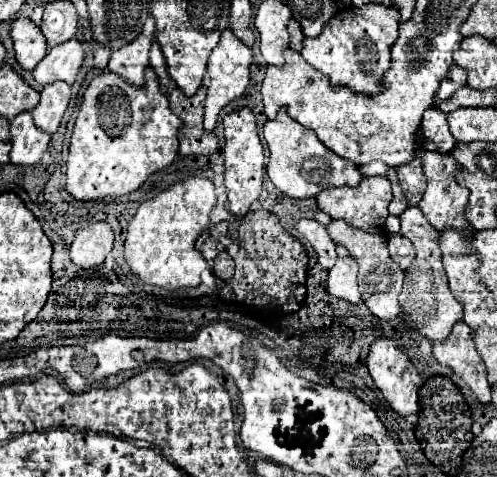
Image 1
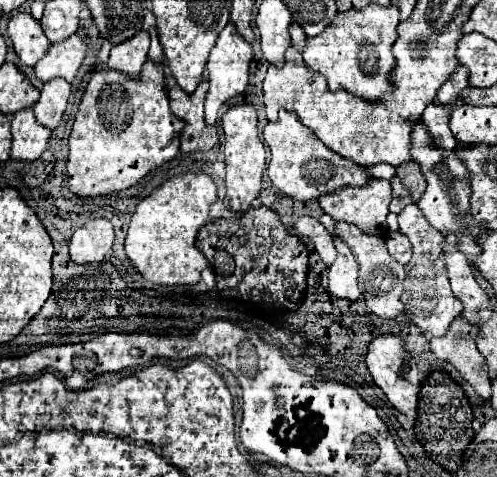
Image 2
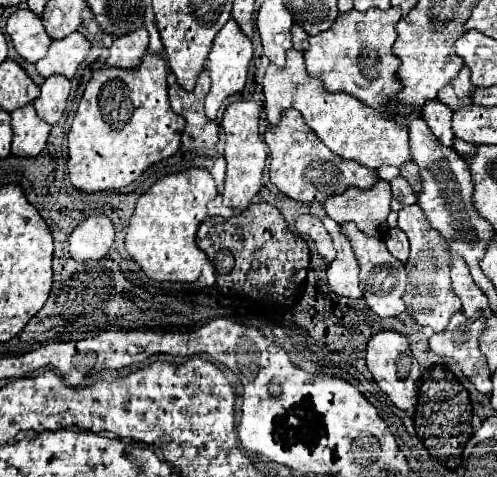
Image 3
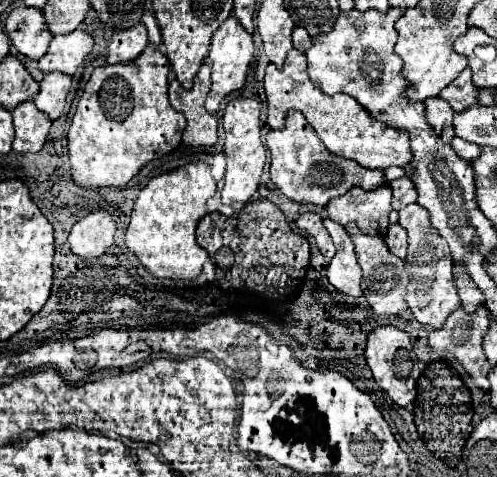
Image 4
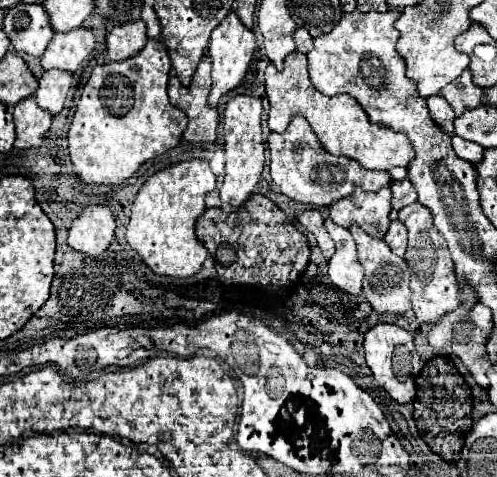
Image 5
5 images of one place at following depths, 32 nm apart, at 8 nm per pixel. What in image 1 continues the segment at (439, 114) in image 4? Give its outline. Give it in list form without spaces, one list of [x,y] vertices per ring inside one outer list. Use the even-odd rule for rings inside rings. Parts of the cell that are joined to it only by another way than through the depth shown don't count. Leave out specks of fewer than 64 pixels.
[[[436,106],[428,108],[428,112],[424,112],[422,118],[422,138],[424,150],[432,150],[432,152],[440,152],[446,154],[454,148],[456,140],[448,130],[448,122],[446,122],[446,114],[442,110],[438,110]]]

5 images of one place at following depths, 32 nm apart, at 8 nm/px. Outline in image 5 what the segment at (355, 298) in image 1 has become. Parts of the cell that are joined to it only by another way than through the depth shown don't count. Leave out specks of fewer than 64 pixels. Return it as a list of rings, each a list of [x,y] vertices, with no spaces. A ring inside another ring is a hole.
[[[330,218],[324,220],[324,226],[336,244],[336,254],[328,262],[328,278],[332,286],[342,288],[342,292],[352,296],[362,294],[364,272],[356,258],[356,242],[352,240],[352,234],[348,228],[334,224]]]

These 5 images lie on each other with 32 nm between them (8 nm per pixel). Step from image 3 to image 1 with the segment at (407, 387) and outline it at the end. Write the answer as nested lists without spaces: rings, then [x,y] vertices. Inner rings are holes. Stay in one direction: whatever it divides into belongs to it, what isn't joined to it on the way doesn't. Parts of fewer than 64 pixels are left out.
[[[378,338],[372,346],[370,346],[370,354],[368,354],[368,360],[366,360],[366,366],[368,366],[368,372],[376,384],[376,388],[384,394],[386,402],[390,404],[390,408],[394,412],[398,412],[400,416],[408,418],[408,416],[414,416],[418,414],[420,410],[420,400],[418,400],[418,390],[420,390],[420,384],[422,384],[422,378],[420,374],[416,372],[414,364],[408,360],[408,356],[398,350],[396,342],[390,340],[390,338]]]

